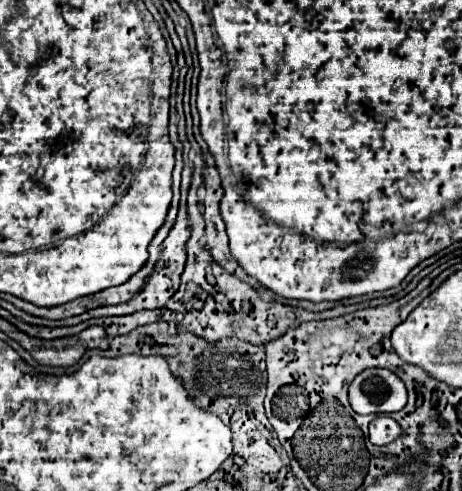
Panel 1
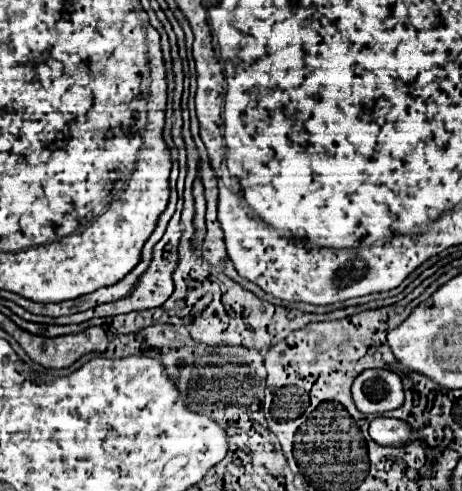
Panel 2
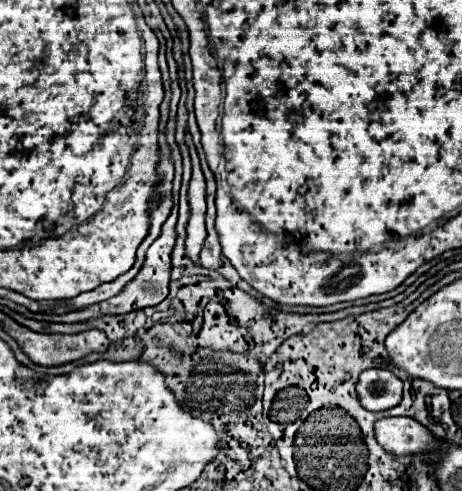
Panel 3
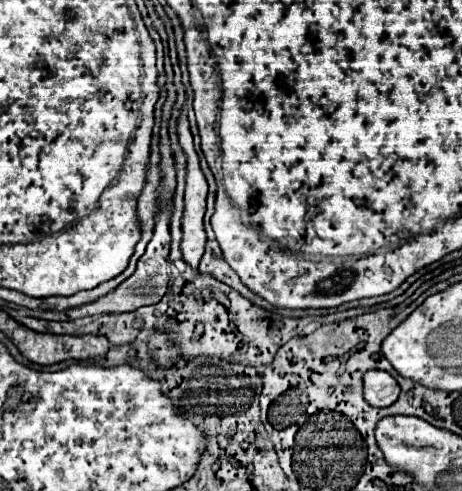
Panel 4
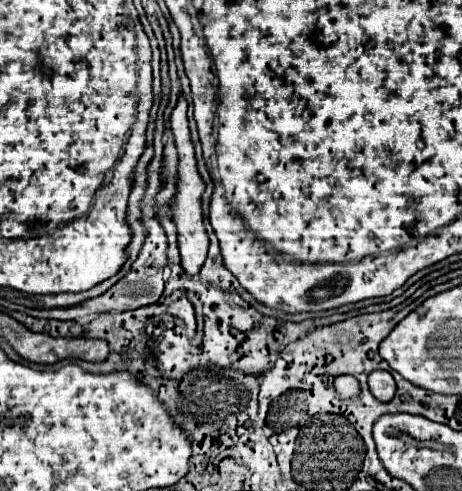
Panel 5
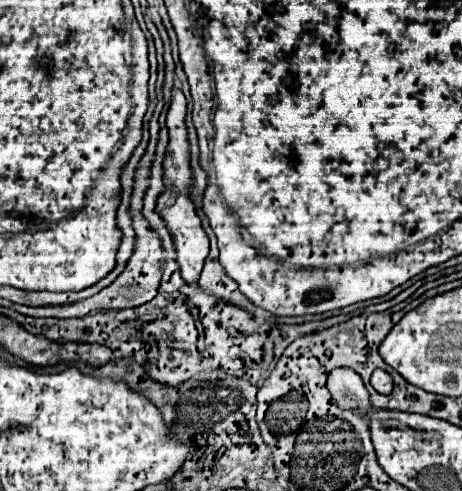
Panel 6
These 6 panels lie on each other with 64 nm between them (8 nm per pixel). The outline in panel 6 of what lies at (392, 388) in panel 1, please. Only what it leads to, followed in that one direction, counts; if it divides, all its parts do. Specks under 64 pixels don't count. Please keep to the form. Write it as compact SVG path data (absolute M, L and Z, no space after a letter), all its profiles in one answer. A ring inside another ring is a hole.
M374 370L370 384L372 384L374 390L380 392L380 394L388 394L388 392L392 390L392 378L390 378L390 374L384 372L384 370Z

